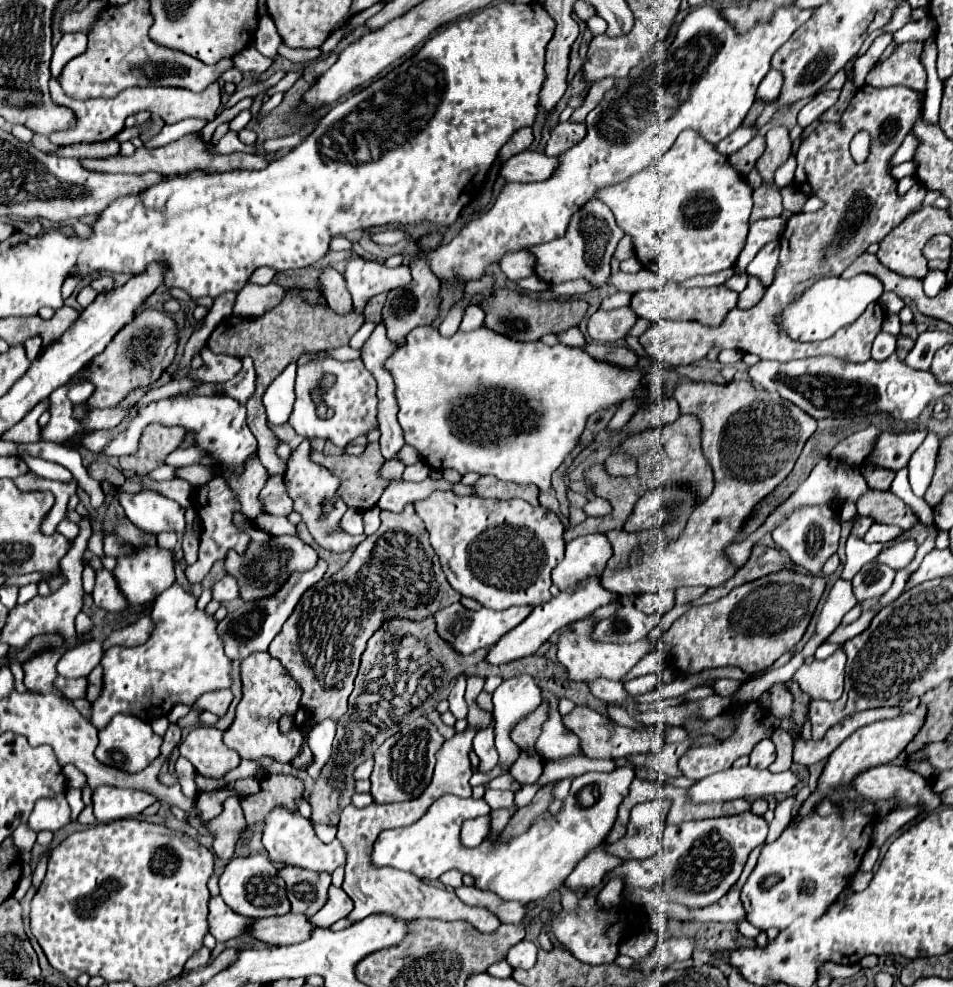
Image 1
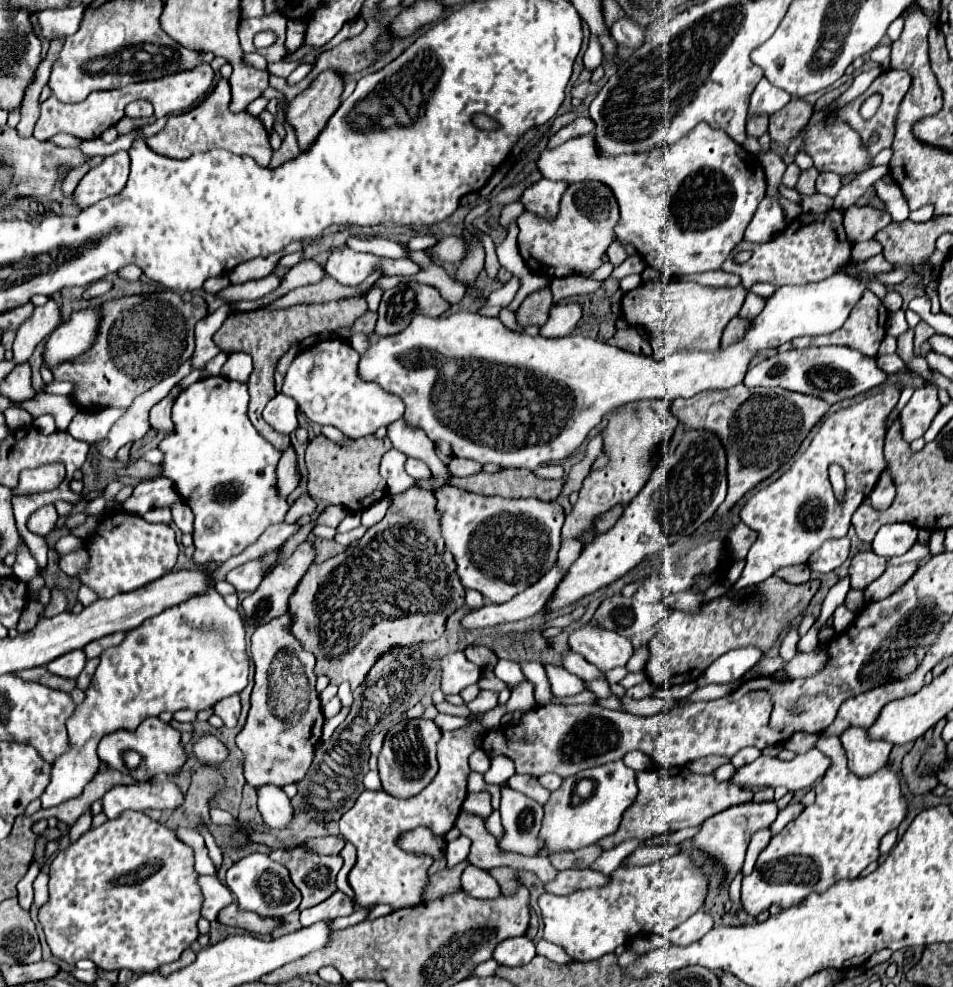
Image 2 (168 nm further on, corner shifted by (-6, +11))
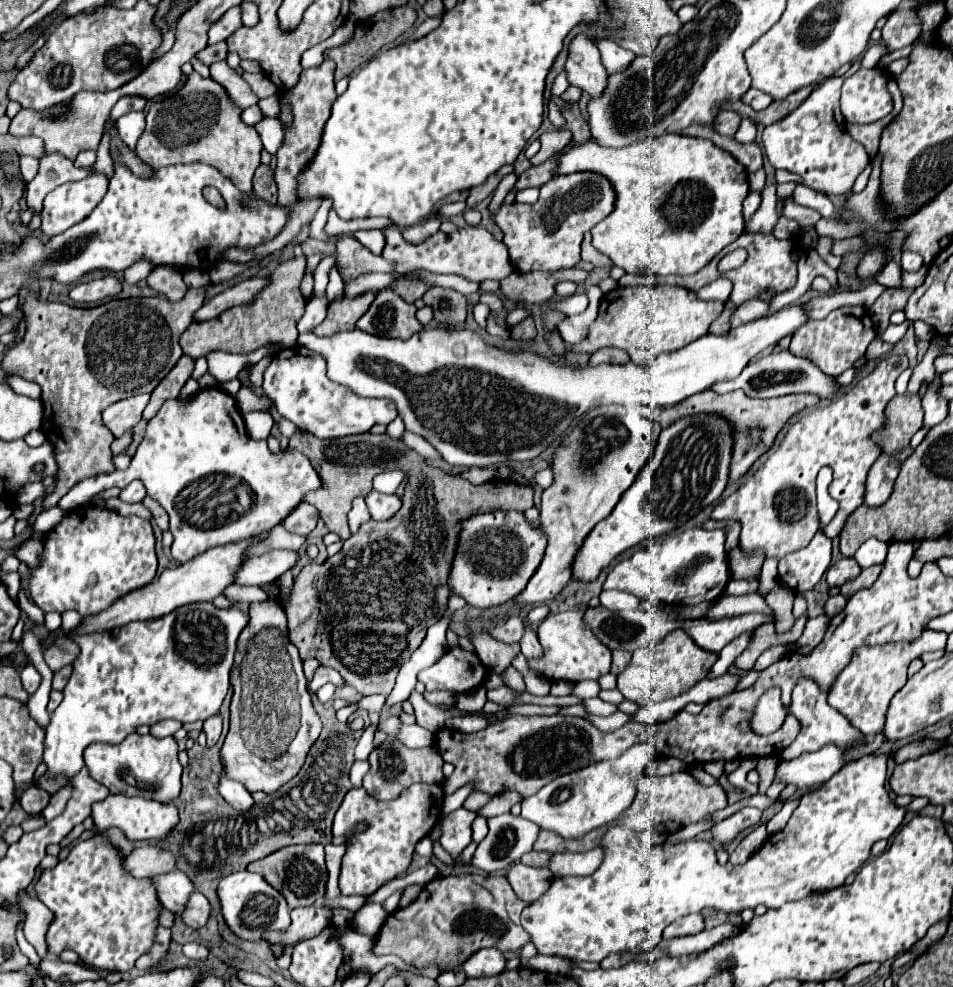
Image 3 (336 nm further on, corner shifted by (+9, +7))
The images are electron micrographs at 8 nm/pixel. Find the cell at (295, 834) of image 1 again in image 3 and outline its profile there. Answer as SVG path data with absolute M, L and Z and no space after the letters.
M222 775L222 777L220 777L218 791L220 791L220 795L222 795L234 809L238 809L238 811L242 811L242 813L252 811L252 807L254 807L254 797L252 797L252 793L250 793L242 783L232 781L232 779L228 779L226 775Z

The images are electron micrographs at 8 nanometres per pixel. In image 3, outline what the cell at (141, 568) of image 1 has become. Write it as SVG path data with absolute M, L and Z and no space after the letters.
M92 505L70 511L44 539L42 565L32 571L28 591L38 607L48 611L74 609L82 617L104 611L122 595L144 587L156 577L154 531L150 521L140 517L122 517L110 509Z

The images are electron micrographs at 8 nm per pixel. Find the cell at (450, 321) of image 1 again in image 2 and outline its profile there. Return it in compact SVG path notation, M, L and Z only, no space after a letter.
M513 277L507 285L503 285L501 289L497 289L497 291L493 291L493 293L489 295L487 305L499 305L499 307L509 305L509 303L511 303L511 299L515 297L517 289L519 289L519 279L517 279L517 277Z

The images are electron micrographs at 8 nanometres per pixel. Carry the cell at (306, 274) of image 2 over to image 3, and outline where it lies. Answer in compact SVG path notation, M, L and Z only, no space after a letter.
M254 277L254 279L248 279L248 281L242 281L230 289L226 289L224 293L216 295L214 299L210 299L208 303L204 303L194 319L196 321L208 321L208 319L214 319L218 317L220 313L224 313L226 309L234 307L234 305L246 305L246 303L252 303L256 299L256 295L270 285L270 277Z

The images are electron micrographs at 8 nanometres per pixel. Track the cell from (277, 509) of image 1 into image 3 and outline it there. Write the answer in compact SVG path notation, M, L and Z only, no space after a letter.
M302 501L302 503L282 521L282 525L284 525L288 531L292 531L292 533L308 535L308 533L316 527L316 521L318 521L318 511L316 511L316 507Z

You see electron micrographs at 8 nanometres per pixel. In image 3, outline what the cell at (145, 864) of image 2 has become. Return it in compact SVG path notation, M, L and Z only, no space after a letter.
M96 833L94 837L76 843L68 857L58 861L56 867L44 869L34 885L36 897L54 913L54 921L46 931L48 955L58 957L62 951L70 949L80 955L80 961L92 969L100 971L130 971L140 955L150 951L154 945L154 935L158 929L158 915L162 903L158 901L158 891L152 877L136 879L124 867L126 857L122 851L110 843L106 833Z

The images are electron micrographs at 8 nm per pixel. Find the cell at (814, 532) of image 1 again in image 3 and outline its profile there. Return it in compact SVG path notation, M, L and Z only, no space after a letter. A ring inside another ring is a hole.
M894 355L888 359L880 361L872 373L858 377L858 381L838 399L800 417L790 427L780 449L770 455L766 465L760 467L736 493L714 507L712 519L734 519L742 525L740 549L744 553L752 555L756 551L762 551L766 557L782 559L784 555L798 551L810 543L812 535L818 531L814 481L816 473L824 465L832 467L834 471L832 497L840 503L838 513L834 515L832 523L828 523L824 533L834 539L842 531L848 513L862 505L866 473L880 457L880 449L870 439L870 435L884 425L884 407L896 395L896 377L908 367L906 355ZM888 359L894 359L894 363L888 363ZM854 441L856 459L852 449Z

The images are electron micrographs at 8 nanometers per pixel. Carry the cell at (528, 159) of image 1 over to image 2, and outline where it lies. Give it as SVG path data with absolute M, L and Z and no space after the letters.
M699 123L673 145L655 147L647 153L615 157L599 155L595 135L587 133L583 137L569 139L555 149L545 149L537 161L537 169L551 181L601 181L609 185L621 207L621 219L615 225L617 239L631 243L647 267L665 275L691 275L721 269L735 245L741 243L743 233L757 205L765 197L767 187L759 157L747 153L741 145L733 143L725 131L713 129L707 123Z

